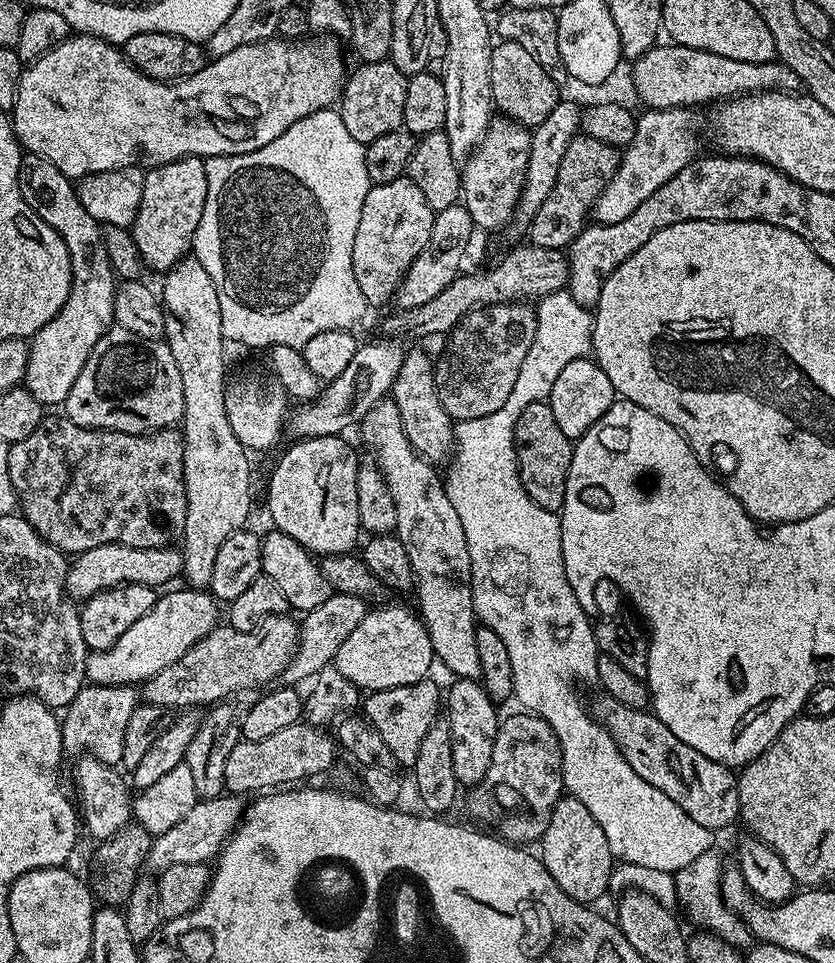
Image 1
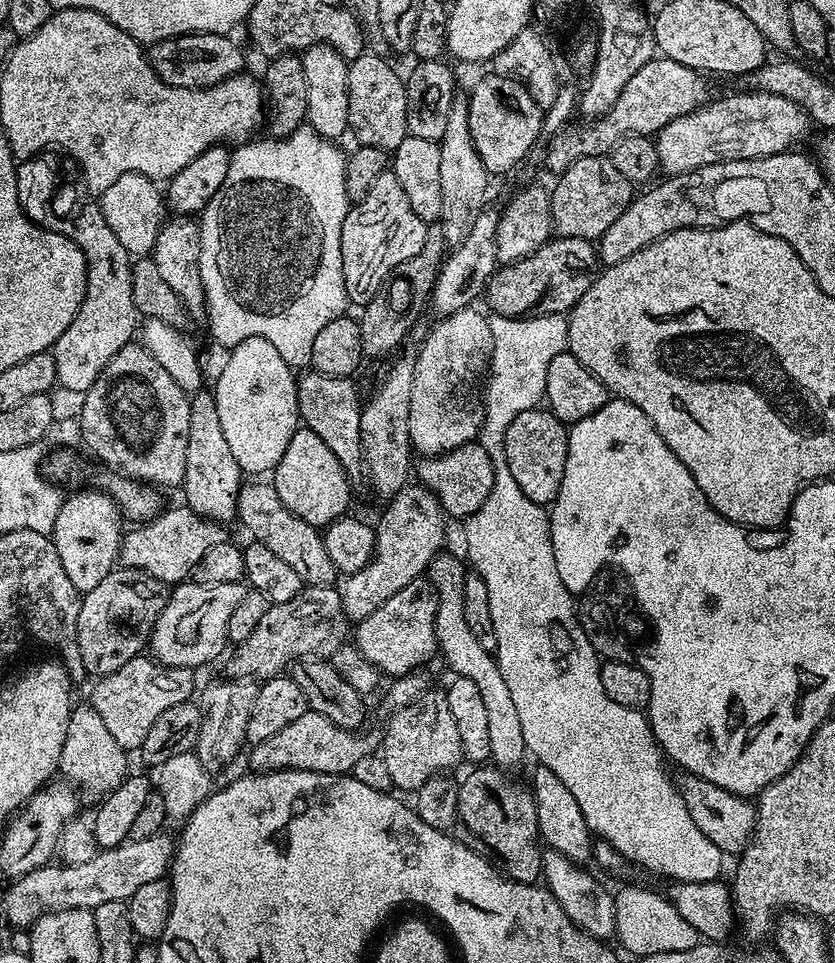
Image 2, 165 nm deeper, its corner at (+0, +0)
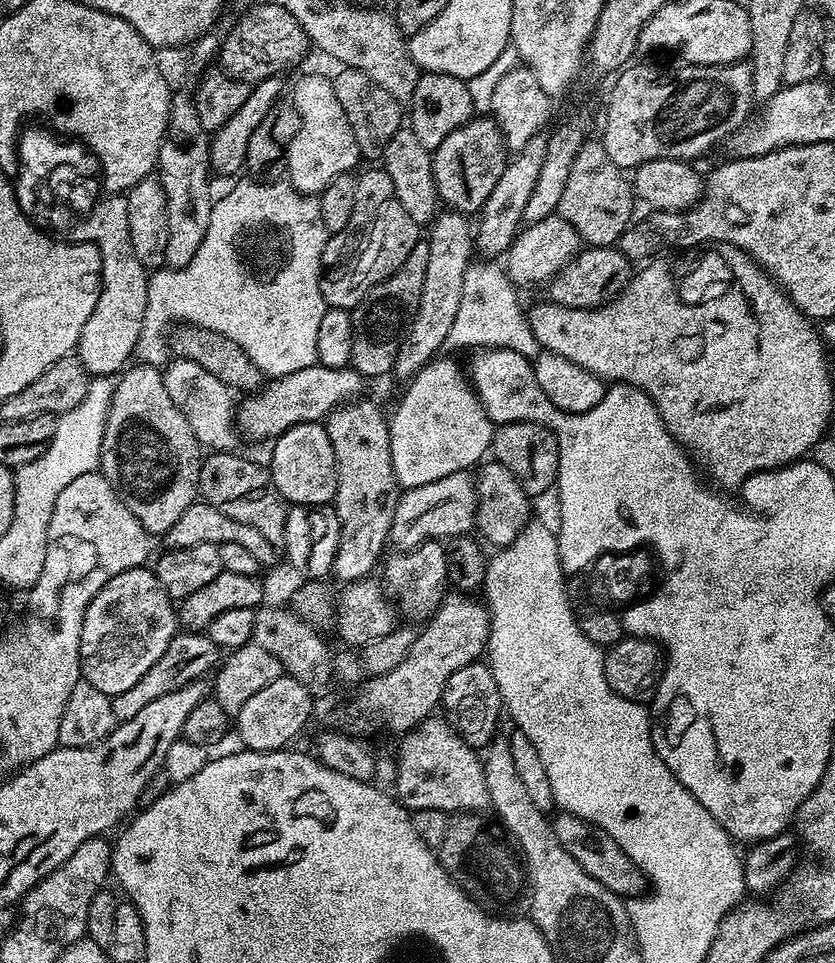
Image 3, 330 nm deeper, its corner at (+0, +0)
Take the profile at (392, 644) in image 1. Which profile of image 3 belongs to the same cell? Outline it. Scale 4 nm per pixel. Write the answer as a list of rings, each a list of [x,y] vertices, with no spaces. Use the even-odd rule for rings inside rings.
[[[427,540],[416,548],[393,551],[393,556],[390,557],[391,555],[389,555],[383,561],[383,583],[398,609],[399,615],[403,619],[404,616],[408,619],[405,621],[416,622],[412,620],[420,620],[419,622],[426,622],[440,609],[440,604],[446,595],[446,589],[449,587],[444,549],[445,545],[441,541]]]

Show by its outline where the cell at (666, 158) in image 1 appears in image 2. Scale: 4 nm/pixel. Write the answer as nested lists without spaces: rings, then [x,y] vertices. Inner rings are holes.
[[[747,91],[724,96],[721,100],[713,99],[701,108],[695,108],[690,114],[682,114],[682,118],[674,118],[674,122],[670,122],[662,131],[656,133],[654,139],[660,172],[665,177],[677,176],[723,160],[753,160],[795,149],[799,145],[796,143],[807,134],[808,128],[810,129],[808,115],[804,113],[802,106],[794,106],[790,98],[780,98],[778,94]]]

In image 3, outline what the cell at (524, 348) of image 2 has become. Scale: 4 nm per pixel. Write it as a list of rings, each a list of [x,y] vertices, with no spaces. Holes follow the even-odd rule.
[[[473,262],[469,264],[462,282],[462,302],[458,302],[458,315],[454,317],[454,326],[450,330],[448,340],[454,342],[459,336],[472,336],[476,346],[480,348],[505,348],[518,354],[532,358],[541,351],[540,343],[534,338],[534,330],[530,330],[530,322],[526,315],[525,305],[520,305],[516,297],[517,285],[508,279],[505,269],[496,262]]]

